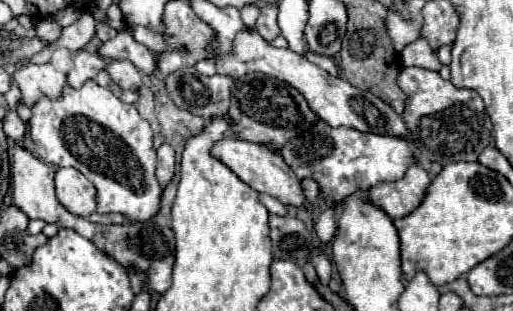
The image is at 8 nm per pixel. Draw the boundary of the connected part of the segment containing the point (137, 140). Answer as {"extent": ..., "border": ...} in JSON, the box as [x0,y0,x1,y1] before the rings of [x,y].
{"extent":[29,81,163,221],"border":[[[87,81],[81,89],[65,85],[61,99],[51,101],[47,97],[31,109],[33,117],[29,119],[29,137],[33,141],[33,153],[57,167],[73,167],[81,171],[97,189],[97,213],[119,213],[125,219],[149,221],[161,209],[163,185],[155,177],[155,149],[153,149],[153,129],[141,119],[135,105],[123,103],[109,89],[99,87],[95,81]]]}

